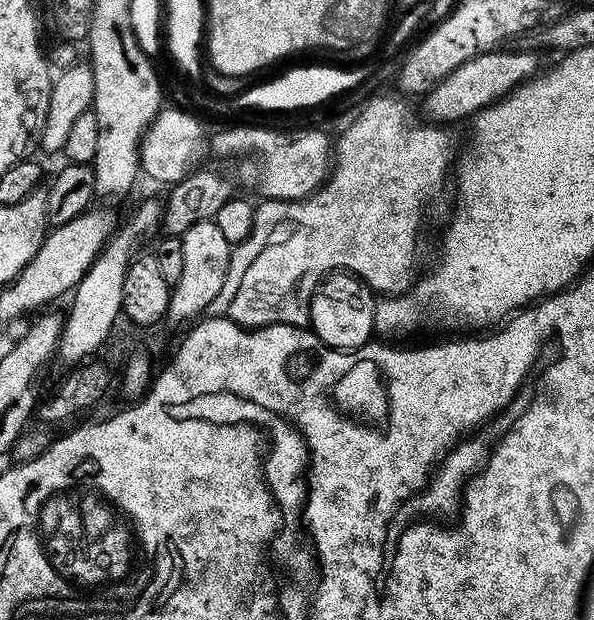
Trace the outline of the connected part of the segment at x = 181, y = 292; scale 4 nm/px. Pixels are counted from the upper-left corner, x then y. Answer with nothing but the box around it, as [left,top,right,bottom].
[167,220,233,320]

